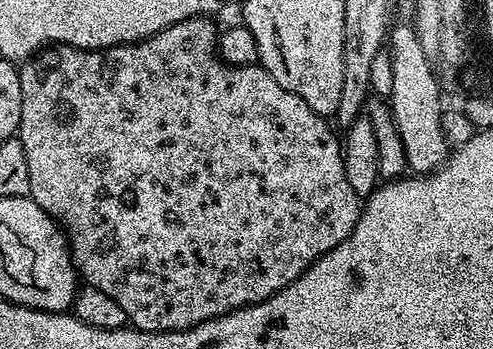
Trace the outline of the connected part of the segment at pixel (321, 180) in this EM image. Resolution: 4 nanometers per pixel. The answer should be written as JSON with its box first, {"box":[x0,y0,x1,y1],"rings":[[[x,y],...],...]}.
{"box":[18,17,362,333],"rings":[[[208,17],[178,21],[178,25],[170,25],[158,33],[154,33],[148,39],[143,39],[137,43],[123,43],[117,47],[107,47],[101,51],[83,51],[77,47],[52,45],[47,49],[37,51],[31,59],[23,60],[19,64],[20,80],[22,81],[22,121],[20,122],[18,138],[22,141],[22,149],[26,149],[26,162],[28,162],[30,168],[30,198],[46,214],[55,219],[60,224],[64,234],[67,235],[68,248],[72,250],[72,260],[76,266],[77,276],[87,286],[102,289],[102,293],[114,297],[114,301],[118,301],[118,305],[122,305],[122,309],[126,309],[129,324],[138,328],[139,331],[151,331],[153,333],[157,331],[189,331],[192,327],[216,319],[219,315],[236,311],[240,307],[252,307],[256,303],[266,301],[274,293],[278,293],[289,287],[290,284],[295,283],[300,274],[314,261],[318,261],[323,255],[330,253],[338,244],[346,241],[350,237],[354,225],[360,220],[362,199],[361,196],[354,193],[354,189],[350,189],[350,181],[346,181],[342,139],[339,134],[336,136],[332,132],[333,124],[325,116],[314,113],[314,109],[310,109],[310,105],[306,105],[306,101],[302,101],[302,97],[298,97],[298,93],[290,93],[290,89],[282,89],[282,85],[278,85],[278,81],[274,81],[274,77],[270,77],[270,73],[265,67],[259,65],[250,67],[228,66],[218,54],[218,27],[215,27],[211,23],[212,21]]]}

